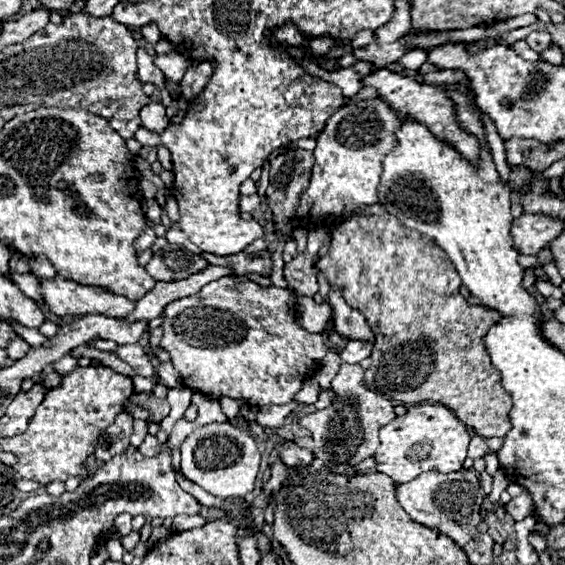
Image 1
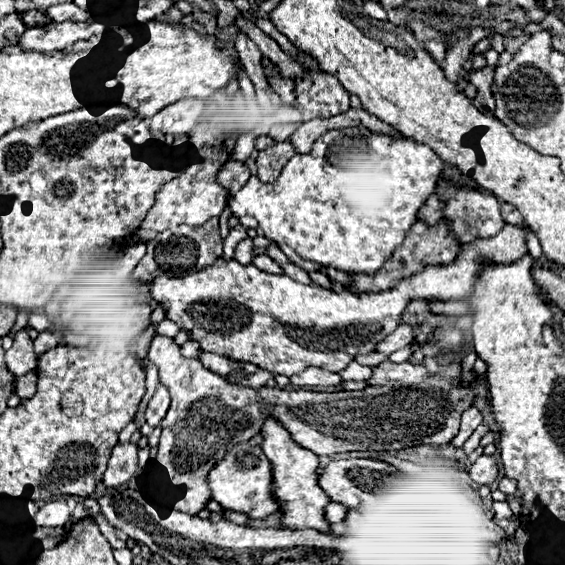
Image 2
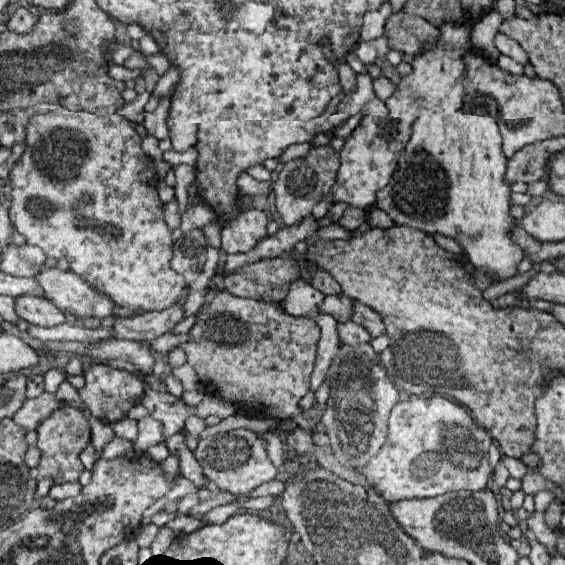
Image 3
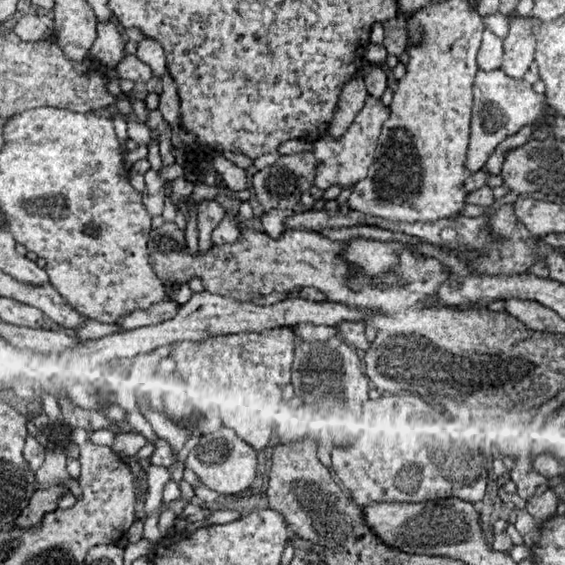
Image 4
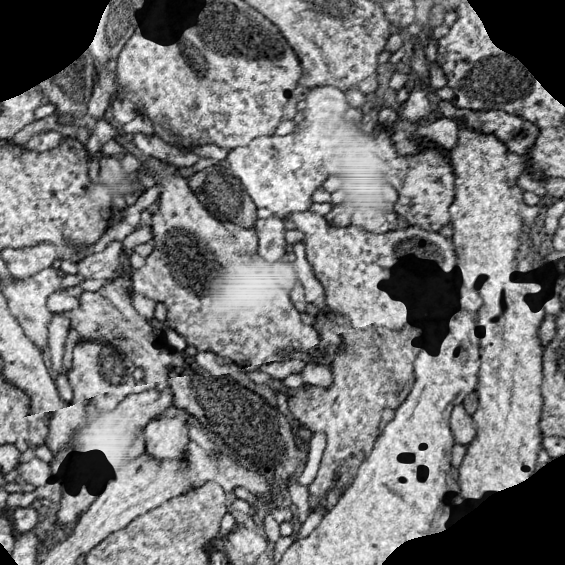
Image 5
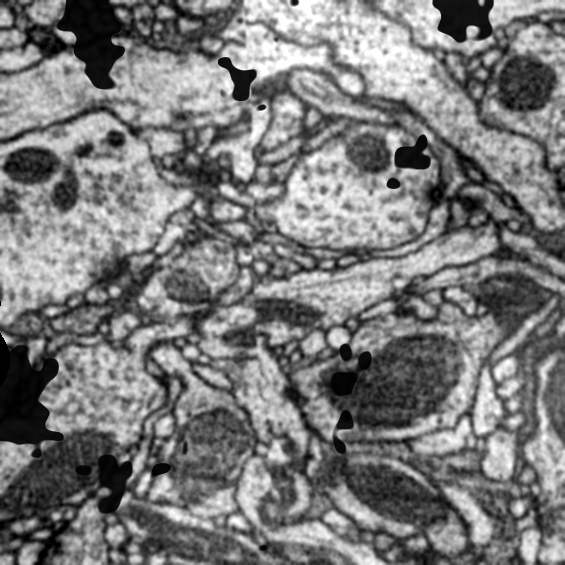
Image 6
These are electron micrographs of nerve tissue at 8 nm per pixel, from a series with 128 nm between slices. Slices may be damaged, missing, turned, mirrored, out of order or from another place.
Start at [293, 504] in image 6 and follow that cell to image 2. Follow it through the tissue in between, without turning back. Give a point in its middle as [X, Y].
[240, 479]

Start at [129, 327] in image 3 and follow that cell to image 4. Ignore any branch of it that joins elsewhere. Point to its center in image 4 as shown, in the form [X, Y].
[159, 313]

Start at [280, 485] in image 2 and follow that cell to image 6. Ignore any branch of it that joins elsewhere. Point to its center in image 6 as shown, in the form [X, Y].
[255, 388]

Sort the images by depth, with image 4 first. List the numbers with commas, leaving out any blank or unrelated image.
4, 3, 1, 5, 2, 6

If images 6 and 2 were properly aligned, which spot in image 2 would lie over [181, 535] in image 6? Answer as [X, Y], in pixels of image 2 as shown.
[170, 538]

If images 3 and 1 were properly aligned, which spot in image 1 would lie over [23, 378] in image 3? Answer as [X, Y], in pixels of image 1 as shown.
[9, 383]

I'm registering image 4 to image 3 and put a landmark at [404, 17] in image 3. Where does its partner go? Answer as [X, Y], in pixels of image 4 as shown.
[411, 17]

